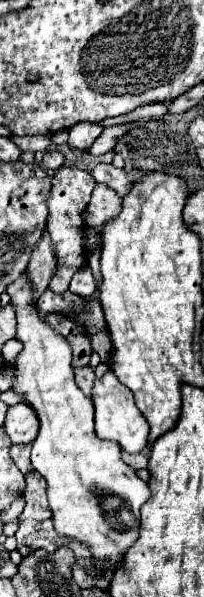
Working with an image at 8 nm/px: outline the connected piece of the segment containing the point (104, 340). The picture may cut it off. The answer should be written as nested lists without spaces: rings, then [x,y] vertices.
[[[45,290],[37,300],[37,308],[41,314],[61,312],[61,314],[77,320],[91,334],[93,350],[99,352],[99,356],[103,360],[109,360],[111,340],[109,340],[109,332],[105,326],[105,318],[103,318],[103,310],[101,310],[99,300],[91,302],[91,300],[81,298],[77,294],[71,294],[71,292],[55,294],[51,290]]]

